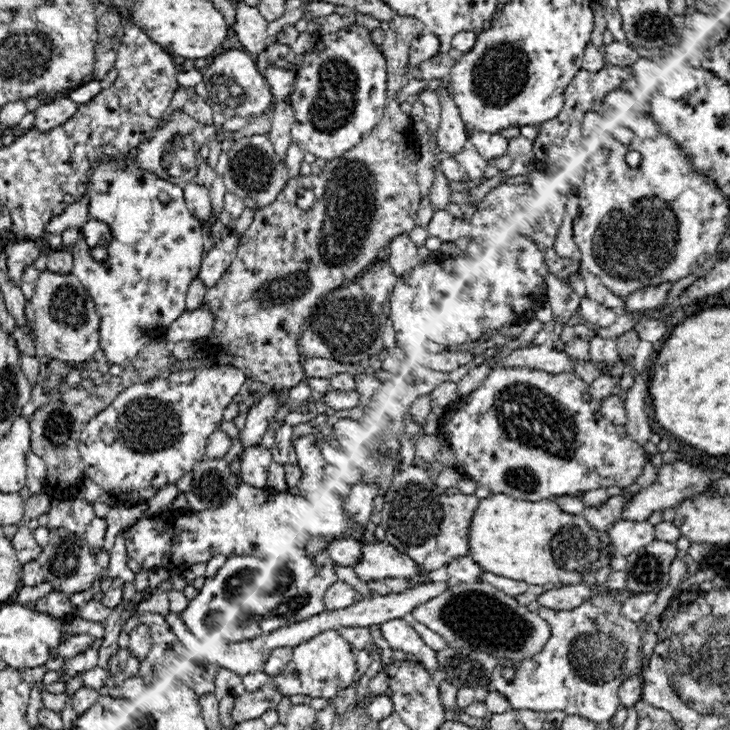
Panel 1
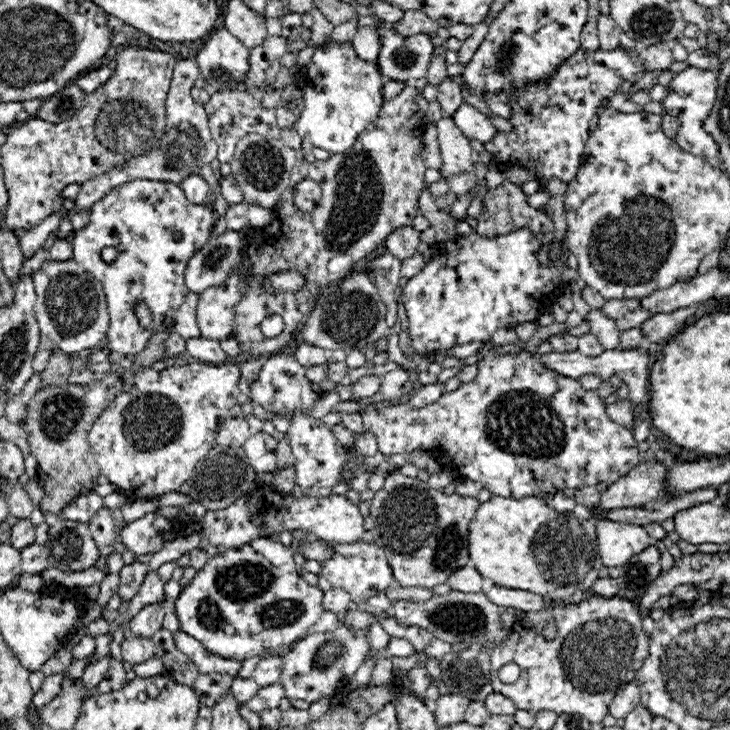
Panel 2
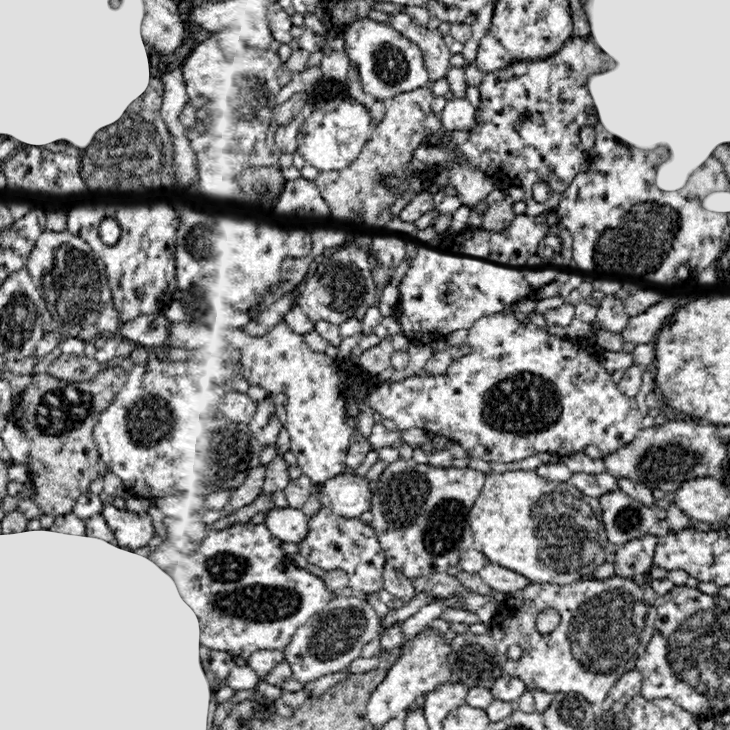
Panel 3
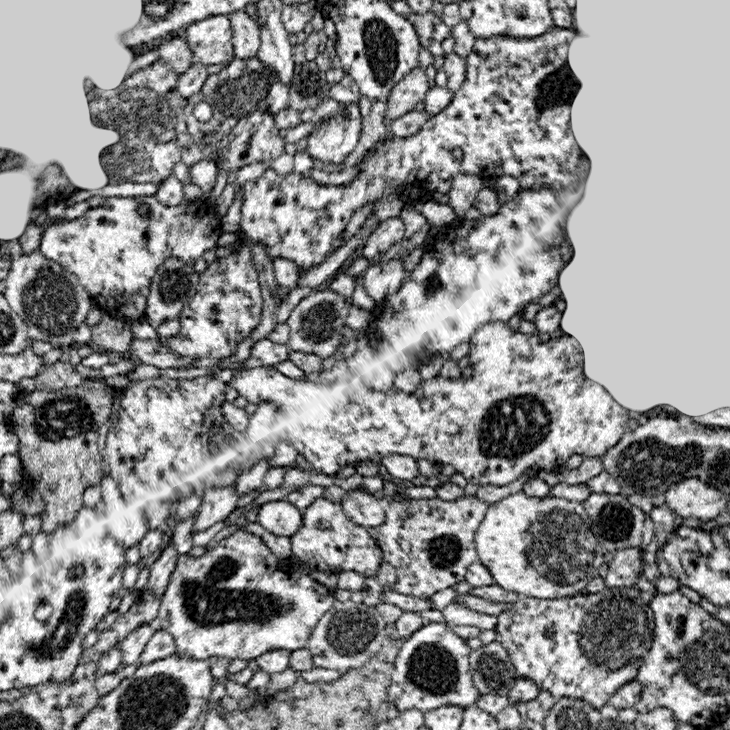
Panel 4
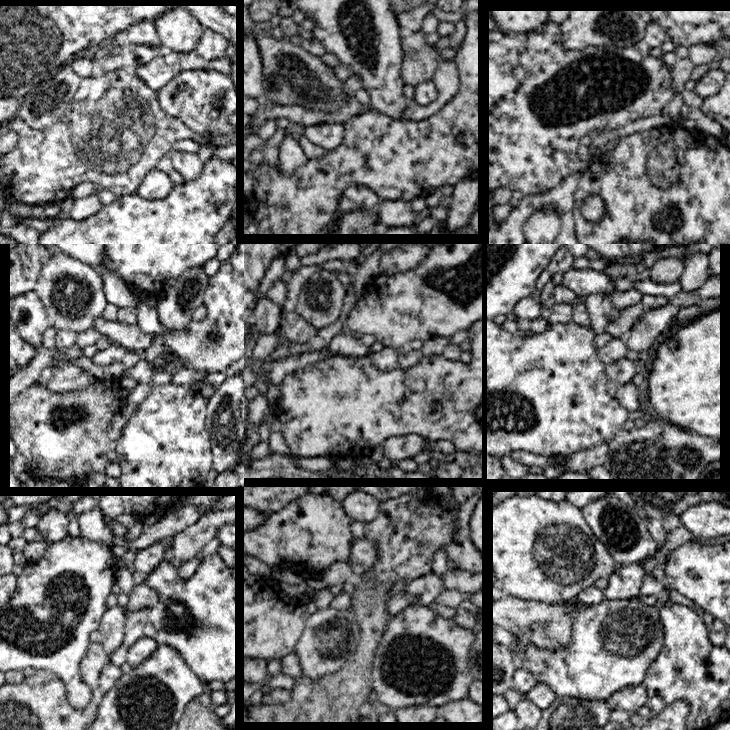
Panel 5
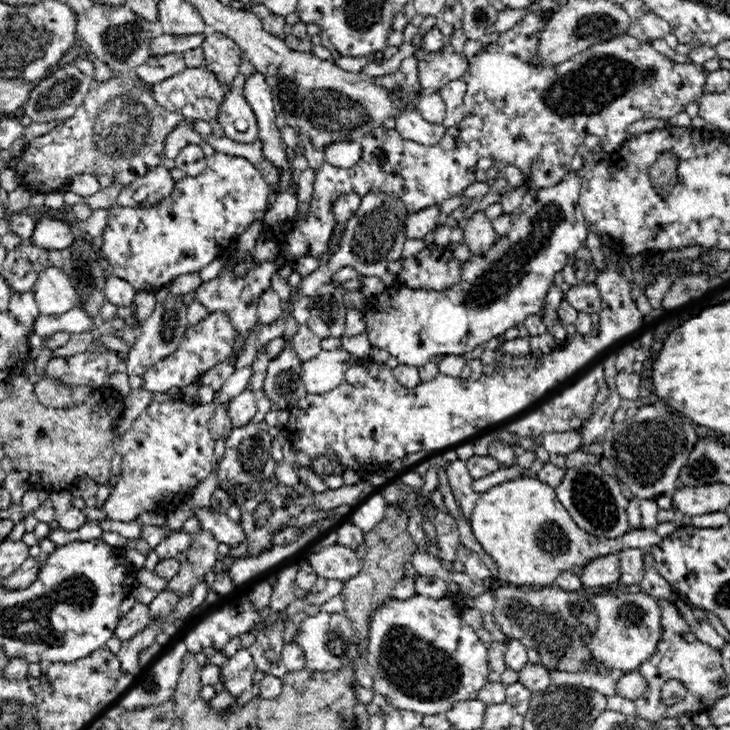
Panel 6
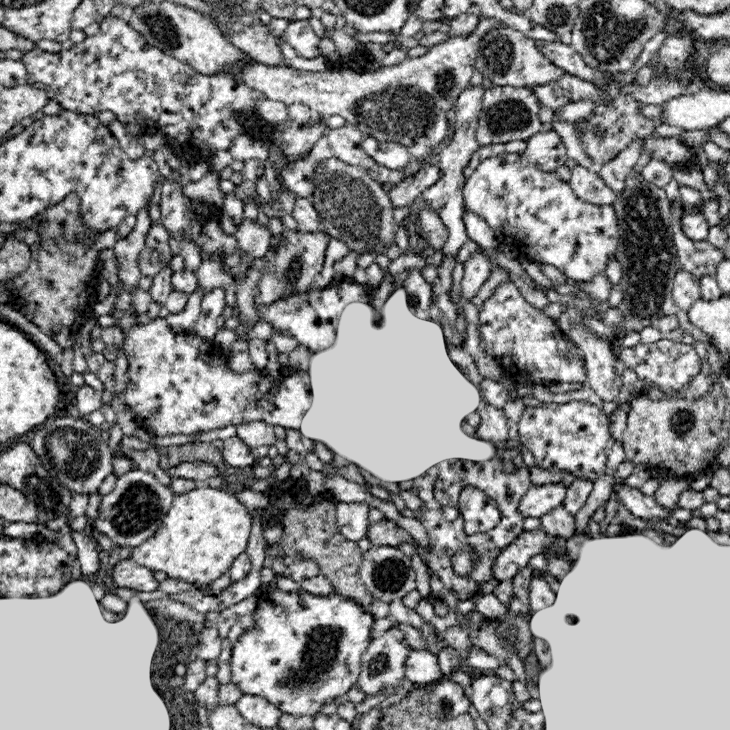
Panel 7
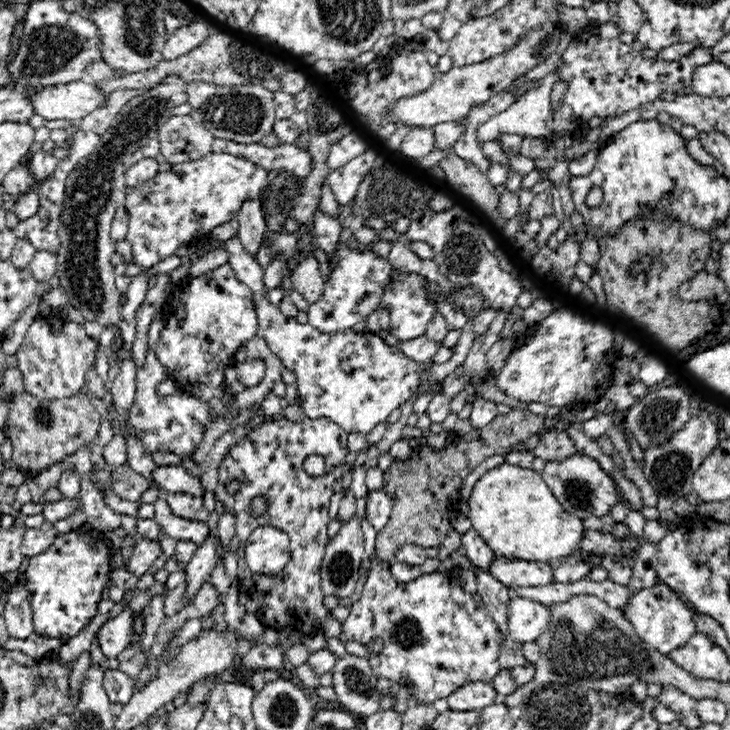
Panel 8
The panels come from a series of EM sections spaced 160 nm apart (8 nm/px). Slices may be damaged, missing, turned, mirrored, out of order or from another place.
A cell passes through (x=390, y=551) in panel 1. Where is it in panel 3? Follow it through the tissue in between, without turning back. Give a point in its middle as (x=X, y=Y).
(x=333, y=543)

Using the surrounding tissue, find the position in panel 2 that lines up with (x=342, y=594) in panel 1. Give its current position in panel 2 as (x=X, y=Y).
(x=337, y=600)

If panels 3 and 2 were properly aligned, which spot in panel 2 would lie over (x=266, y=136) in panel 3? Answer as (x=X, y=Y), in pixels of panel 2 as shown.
(x=267, y=121)

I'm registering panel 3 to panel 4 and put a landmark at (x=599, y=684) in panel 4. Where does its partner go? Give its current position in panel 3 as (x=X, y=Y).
(x=596, y=672)

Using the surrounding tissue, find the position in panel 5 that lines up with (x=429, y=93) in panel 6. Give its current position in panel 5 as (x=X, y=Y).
(x=416, y=79)

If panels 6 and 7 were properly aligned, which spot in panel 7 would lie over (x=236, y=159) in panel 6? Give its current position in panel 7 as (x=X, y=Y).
(x=497, y=154)

